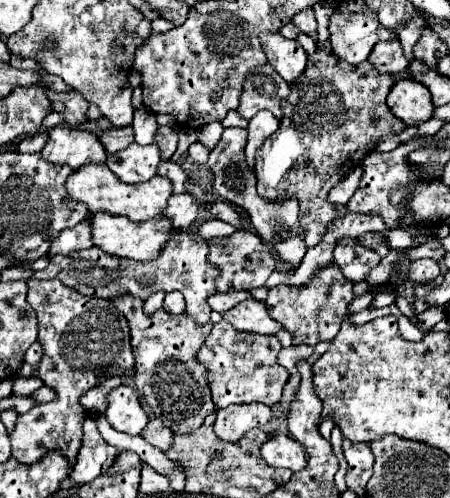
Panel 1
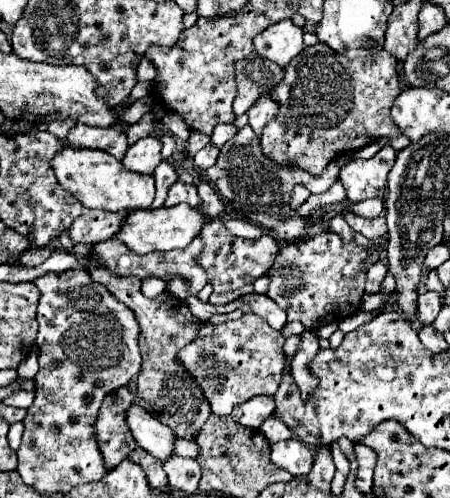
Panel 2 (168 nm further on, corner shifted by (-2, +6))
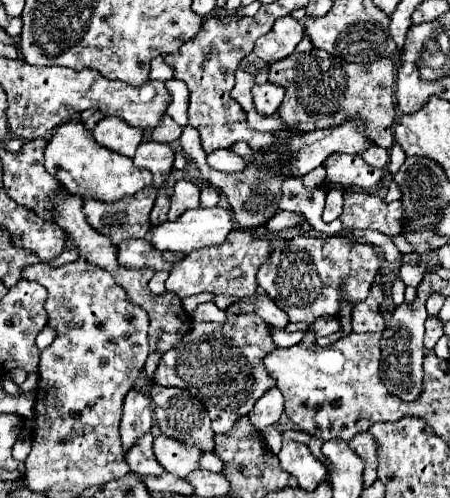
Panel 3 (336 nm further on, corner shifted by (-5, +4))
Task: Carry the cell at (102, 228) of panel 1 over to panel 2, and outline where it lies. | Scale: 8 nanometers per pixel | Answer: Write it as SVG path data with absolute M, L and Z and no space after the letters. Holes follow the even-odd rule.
M186 203L174 205L170 209L136 209L126 215L126 221L122 221L120 231L114 235L118 241L128 245L136 255L146 255L152 251L172 251L172 249L184 249L190 245L192 237L200 233L200 227L204 225L204 215L196 209L190 209Z

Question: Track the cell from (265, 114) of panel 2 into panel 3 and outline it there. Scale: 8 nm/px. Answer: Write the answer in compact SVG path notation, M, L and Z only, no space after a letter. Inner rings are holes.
M269 81L263 85L253 85L251 91L253 91L255 109L263 115L273 115L285 97L285 89L281 85L269 83Z

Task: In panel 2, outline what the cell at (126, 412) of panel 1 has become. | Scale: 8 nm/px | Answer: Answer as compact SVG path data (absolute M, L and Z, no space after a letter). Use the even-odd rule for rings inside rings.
M132 403L126 411L126 425L136 439L138 447L152 453L156 459L166 459L172 455L174 431L146 413L138 403Z

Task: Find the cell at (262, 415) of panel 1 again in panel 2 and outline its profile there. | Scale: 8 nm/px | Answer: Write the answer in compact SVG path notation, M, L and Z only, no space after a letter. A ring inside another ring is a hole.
M254 397L242 405L236 405L230 417L250 429L258 429L264 419L274 413L274 399L272 397Z

